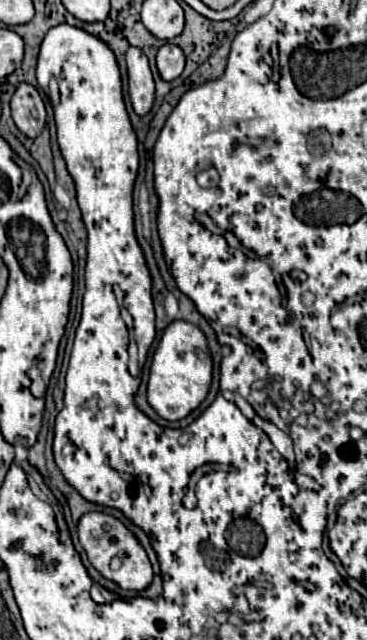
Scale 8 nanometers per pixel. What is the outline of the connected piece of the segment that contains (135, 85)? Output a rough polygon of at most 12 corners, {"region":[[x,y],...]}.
{"region":[[138,47],[126,51],[128,95],[136,115],[154,103],[148,57]]}

